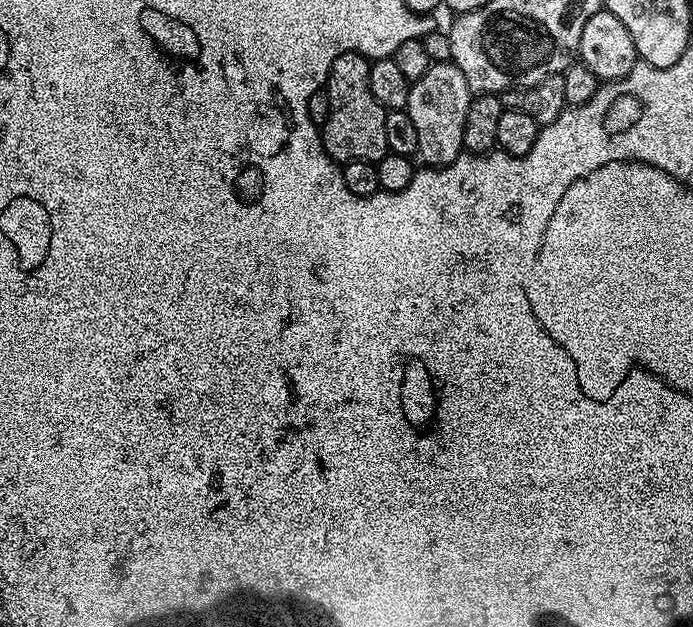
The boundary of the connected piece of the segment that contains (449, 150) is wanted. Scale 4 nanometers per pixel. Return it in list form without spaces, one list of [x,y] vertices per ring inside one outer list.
[[[434,62],[422,74],[422,78],[411,81],[412,89],[407,111],[410,122],[418,134],[418,156],[428,166],[443,166],[454,162],[465,151],[463,131],[466,130],[467,111],[474,97],[466,82],[466,74],[451,62]]]

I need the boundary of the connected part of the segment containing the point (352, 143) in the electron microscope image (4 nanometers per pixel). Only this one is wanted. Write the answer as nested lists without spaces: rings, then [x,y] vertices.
[[[357,52],[334,56],[334,66],[326,91],[330,98],[330,114],[322,126],[322,139],[328,157],[343,166],[350,162],[375,164],[388,155],[386,146],[386,118],[388,112],[380,105],[378,98],[370,94],[370,60]]]

